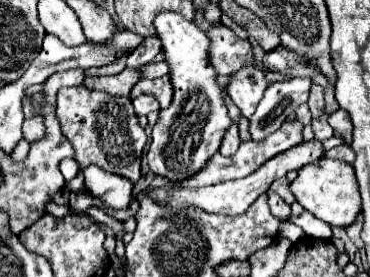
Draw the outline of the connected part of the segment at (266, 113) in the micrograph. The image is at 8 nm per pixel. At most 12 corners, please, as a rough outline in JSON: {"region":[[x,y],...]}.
{"region":[[311,81],[271,83],[249,117],[253,141],[263,141],[301,103]]}

